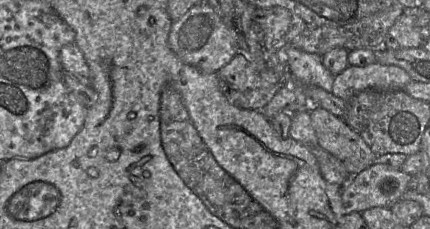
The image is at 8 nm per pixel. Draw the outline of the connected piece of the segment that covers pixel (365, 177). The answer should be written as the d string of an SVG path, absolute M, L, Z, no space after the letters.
M374 163L343 187L343 208L348 213L361 213L373 207L391 207L409 189L411 178L401 169Z

